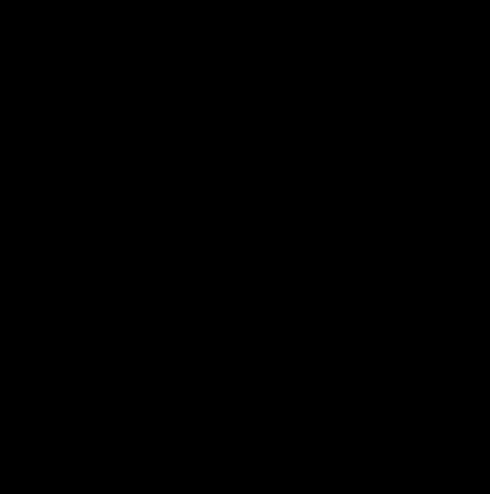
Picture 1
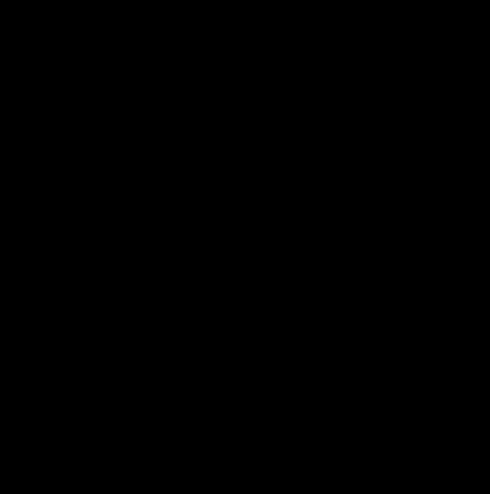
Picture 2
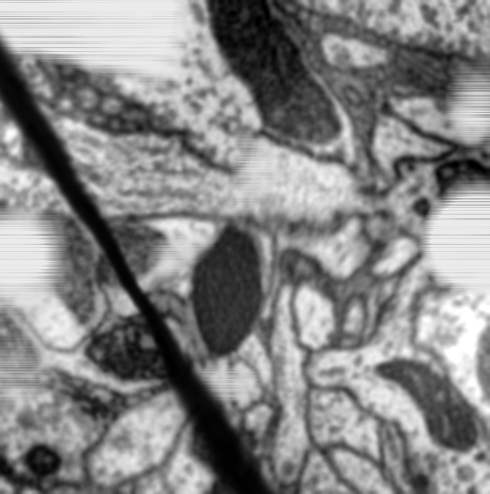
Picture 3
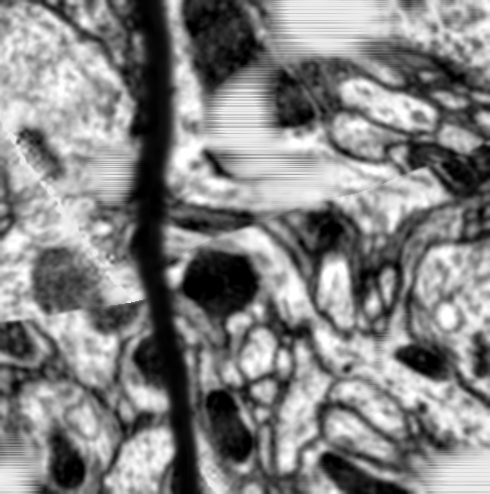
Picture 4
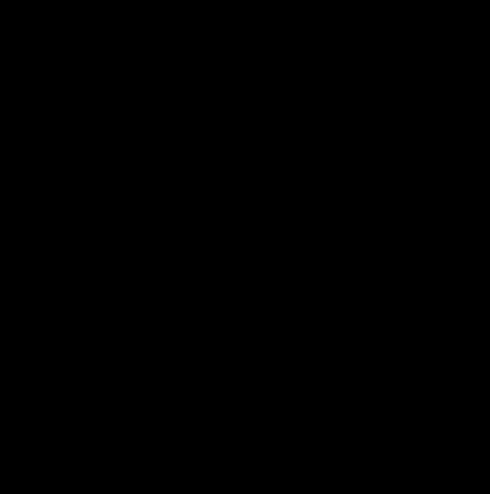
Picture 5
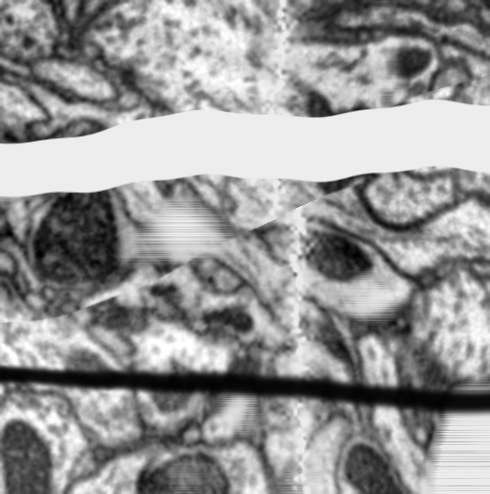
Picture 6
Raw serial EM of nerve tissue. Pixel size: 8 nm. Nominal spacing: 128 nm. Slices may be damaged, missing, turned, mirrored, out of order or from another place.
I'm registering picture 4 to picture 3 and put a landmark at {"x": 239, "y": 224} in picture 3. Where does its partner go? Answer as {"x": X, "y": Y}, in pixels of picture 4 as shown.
{"x": 179, "y": 214}

